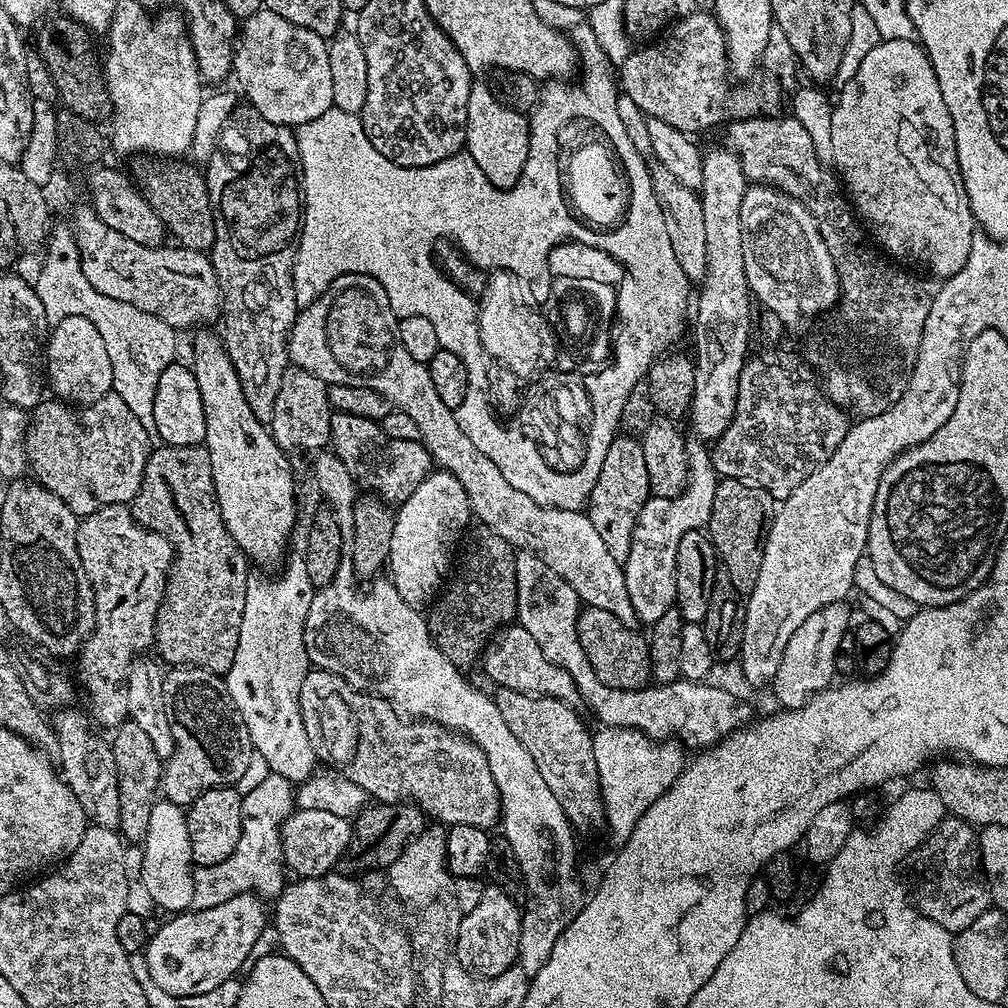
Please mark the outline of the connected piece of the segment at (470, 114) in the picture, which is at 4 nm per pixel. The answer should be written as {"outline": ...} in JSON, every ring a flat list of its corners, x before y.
{"outline":[[480,82,473,83,470,90,470,102,466,102,466,138,464,139,466,151,474,162,478,162,478,170,486,174,486,178,496,188,512,188,518,178,524,173,530,138,528,137,528,118,523,111,515,112,512,108,500,104,500,100]]}

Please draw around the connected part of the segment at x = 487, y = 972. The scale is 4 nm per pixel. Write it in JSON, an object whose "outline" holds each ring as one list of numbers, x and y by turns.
{"outline":[[496,886,485,887,482,902,474,910,460,917,460,929,456,939,458,962,473,976,500,978,508,967,515,965,520,958,520,918,522,908,515,904,507,891]]}

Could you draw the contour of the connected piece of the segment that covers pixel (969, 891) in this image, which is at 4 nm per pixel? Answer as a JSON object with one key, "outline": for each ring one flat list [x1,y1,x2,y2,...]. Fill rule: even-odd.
{"outline":[[945,815,940,825,929,832,928,837,913,852,908,853,906,891,912,907,930,918,930,922,938,922,938,926,953,934,966,930,966,926,970,926,970,922,974,922,974,918,981,916,992,904,992,896,988,893,988,878,980,865,980,838,977,829,956,816]]}

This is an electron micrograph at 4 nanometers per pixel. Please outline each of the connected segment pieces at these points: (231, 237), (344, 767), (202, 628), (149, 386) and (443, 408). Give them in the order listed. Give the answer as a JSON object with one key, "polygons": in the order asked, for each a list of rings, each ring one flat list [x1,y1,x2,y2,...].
{"polygons":[[[252,118,244,136,248,145,233,160,228,156,213,155,206,164,204,180,208,184,214,214,210,259,220,287,224,352,230,362,234,362,234,370,238,370,238,382,242,382,242,394,246,394,254,418,271,425,274,398,278,398,282,378,290,367,288,334,298,311,292,263,296,261,297,236,302,223,302,180,298,175,300,151,296,145,296,132,287,124]],[[312,668,306,674,300,702,302,724,317,761,331,771,341,772,343,776,350,778,354,786,362,786,362,790,366,790,373,801,399,804,403,798,444,826,465,824,488,830,495,820,497,823,501,819,500,791,494,782,494,774,490,774,486,754,461,732,435,724,433,720,413,722,404,718,400,724,401,713,389,700,359,691,338,674,321,668]],[[199,444,159,447,153,447,148,453,140,495,135,496,130,505,132,516,143,528,168,539,174,557,172,571,168,573,168,585,164,587,164,600,156,615,154,652,168,666,187,666,225,674,230,670,238,645,238,628,245,609,250,561,234,538,230,538,226,522,222,522,207,448]],[[67,221,51,225,46,237,47,246,48,252,43,253,44,265,35,286,38,298,42,298,42,310,46,310,46,318,55,322,62,318,81,316,88,318,98,328,102,342,106,342,106,355,110,358,112,391,122,398,122,402,126,402,126,406,130,406,134,418,142,422,149,434,155,433,154,390,158,390,158,378,162,378,162,370,166,370,166,366,177,359,177,329,146,310,138,310,138,306,130,306,130,302,106,298,106,294,100,294,94,286,90,286,90,282,86,282,86,274,82,274,76,235]],[[385,298,384,302,378,302,378,300,370,300,370,302,374,308,378,304,384,306,386,314,376,314,376,316,380,316,376,322,362,322,362,318,358,318,358,322,350,324,352,326,350,332,356,330,354,336,356,336,358,348,350,346,350,342,348,342,346,350,378,350,380,352,380,358,382,358,380,364,374,364,370,368,374,368,376,372,382,368,386,368,386,372,394,372,396,386,398,386,398,407,395,408,395,411,410,414,410,419,418,425,419,441,430,453,433,461,443,471,454,474,454,478,458,478,458,482,462,482,462,490,466,490,466,498,472,507,473,517,483,527,494,530,494,534,506,538,506,542,512,545,513,549,532,552,538,558,542,558,542,562,546,562,546,566,550,566,550,570,554,570,554,574,562,574,562,578,566,578,566,582,570,582,570,586,574,586,574,590,580,595,581,601,587,607,610,610,610,614,617,616,623,624,635,625,637,623,636,611,630,602,630,594,626,592,626,578,621,561,616,560,614,554,610,554,610,550,606,550,606,542,602,542,598,530,594,530,594,522,590,522,587,511,575,512,574,510,558,510,557,508,538,506,538,502,534,502,534,498,522,494,522,490,514,490,514,486,510,486,510,482,506,482,506,478,502,478,502,470,498,470,498,466,494,466,494,462,490,462,490,458,486,458,486,454,482,454,482,450,478,450,478,446,474,446,474,442,470,442,470,438,466,438,466,434,462,434,462,426,458,426,455,411,450,406,446,406,446,402,442,402,442,398,438,398,438,390,434,390,434,378,430,378,428,365,410,358,406,346,402,346,400,320,390,306,390,298]]]}

